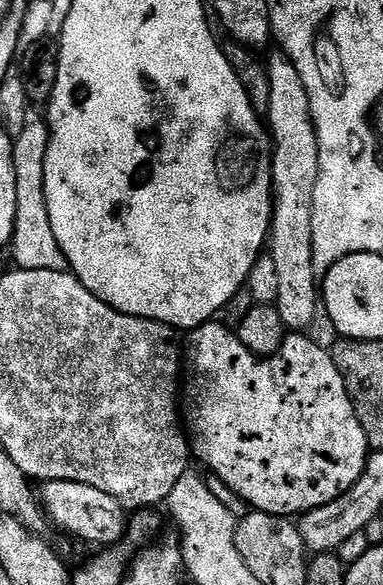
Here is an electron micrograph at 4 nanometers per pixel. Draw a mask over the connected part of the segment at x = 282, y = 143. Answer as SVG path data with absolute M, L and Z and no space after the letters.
M275 55L266 65L271 96L264 116L272 140L270 168L274 186L268 257L276 265L276 306L282 324L291 332L302 333L320 315L320 283L316 278L312 253L312 209L318 176L318 134L314 128L310 98L296 67L285 55Z

